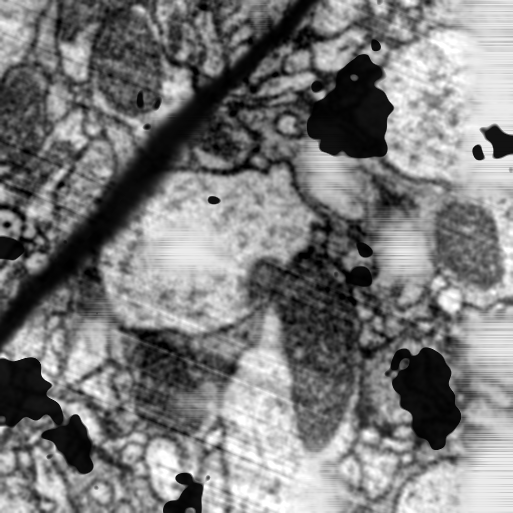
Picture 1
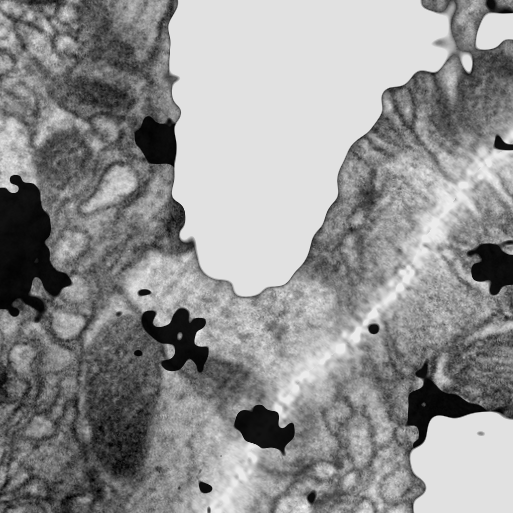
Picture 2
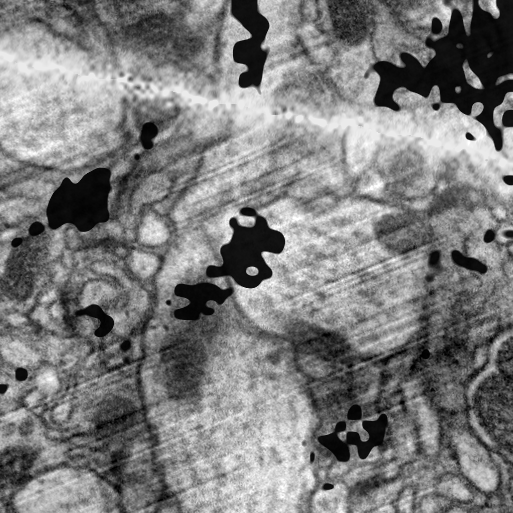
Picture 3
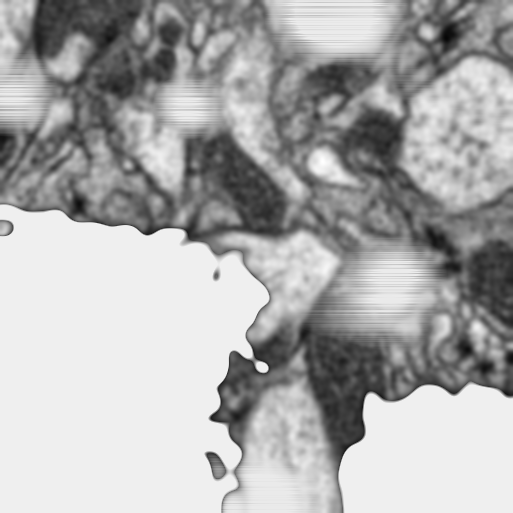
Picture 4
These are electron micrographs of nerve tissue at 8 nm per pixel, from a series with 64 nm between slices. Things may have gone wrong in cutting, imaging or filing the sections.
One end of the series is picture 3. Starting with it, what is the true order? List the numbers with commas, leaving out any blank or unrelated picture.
3, 2, 4, 1

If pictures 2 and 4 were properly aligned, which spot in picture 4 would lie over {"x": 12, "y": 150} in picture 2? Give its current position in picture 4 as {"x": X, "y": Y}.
{"x": 427, "y": 119}

